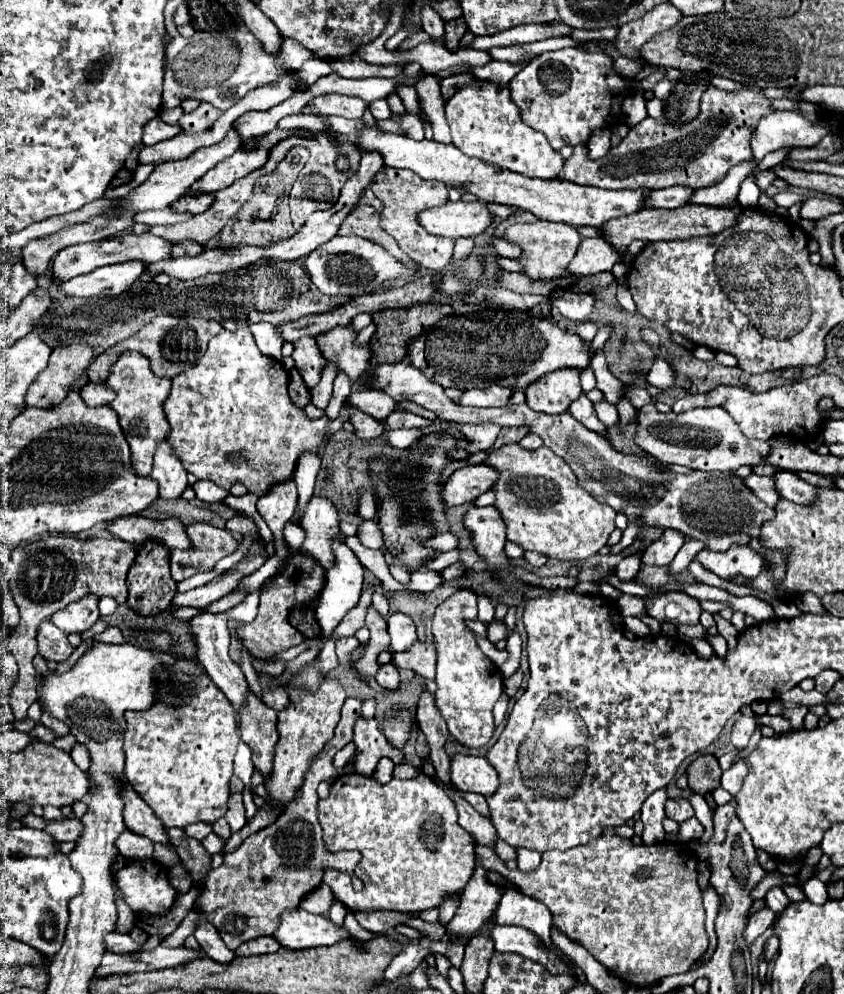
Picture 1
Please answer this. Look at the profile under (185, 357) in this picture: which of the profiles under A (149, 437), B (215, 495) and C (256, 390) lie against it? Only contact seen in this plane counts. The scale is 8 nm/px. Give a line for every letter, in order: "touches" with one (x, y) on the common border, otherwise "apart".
A: touches (143, 355)
B: apart
C: touches (200, 357)

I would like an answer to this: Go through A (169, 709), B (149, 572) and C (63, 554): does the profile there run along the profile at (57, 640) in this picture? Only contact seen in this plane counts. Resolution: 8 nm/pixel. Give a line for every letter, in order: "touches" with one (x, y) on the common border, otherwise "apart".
A: apart
B: apart
C: touches (37, 632)

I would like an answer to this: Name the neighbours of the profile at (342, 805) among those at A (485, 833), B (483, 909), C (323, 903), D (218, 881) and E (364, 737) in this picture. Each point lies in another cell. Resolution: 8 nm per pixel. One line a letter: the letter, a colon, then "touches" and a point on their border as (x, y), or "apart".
A: touches (460, 823)
B: touches (468, 879)
C: touches (330, 888)
D: touches (334, 852)
E: touches (363, 774)

